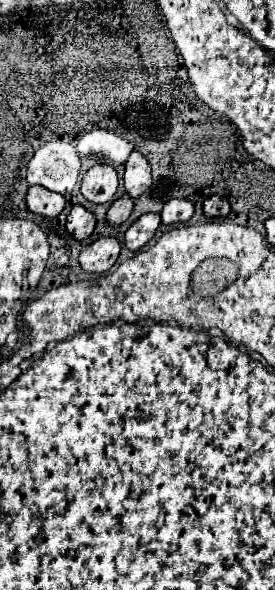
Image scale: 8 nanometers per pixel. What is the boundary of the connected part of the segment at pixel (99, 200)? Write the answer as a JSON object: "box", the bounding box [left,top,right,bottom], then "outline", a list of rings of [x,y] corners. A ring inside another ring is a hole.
{"box":[82,164,118,204],"outline":[[[96,164],[82,178],[82,196],[94,204],[106,204],[112,200],[116,188],[118,176],[110,164]]]}

